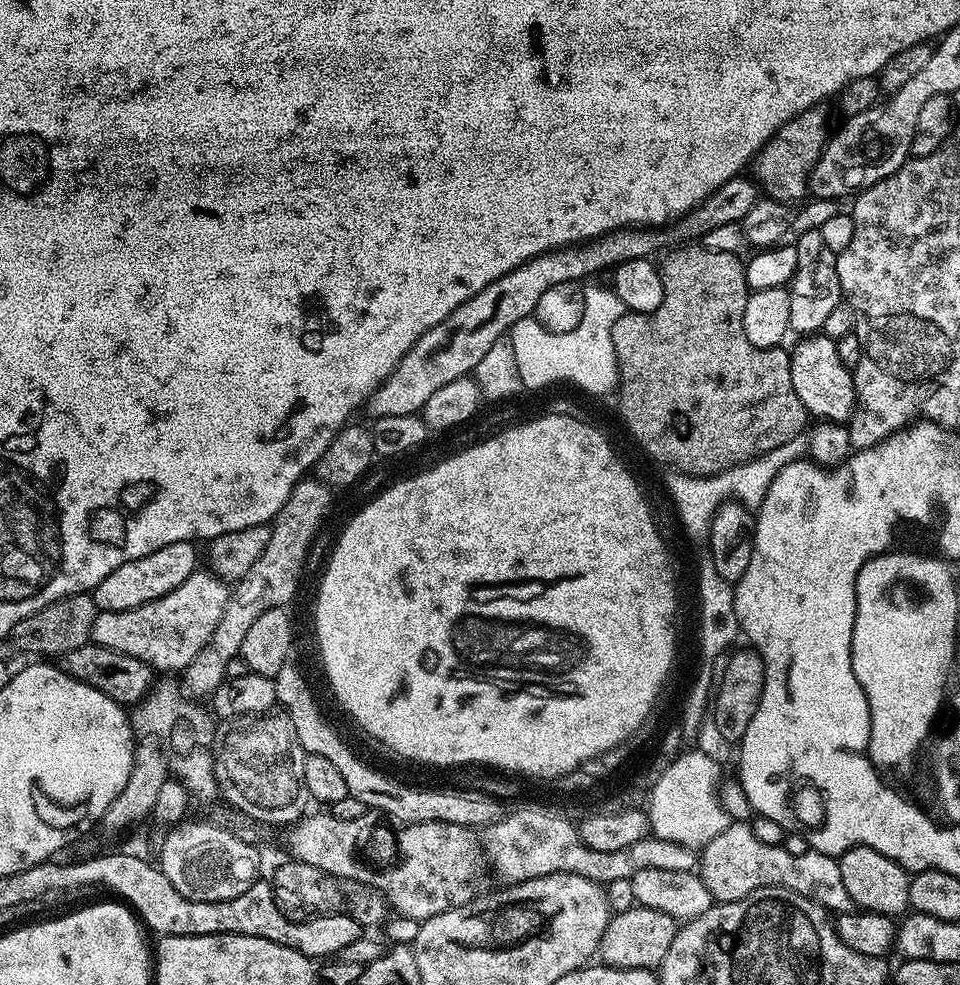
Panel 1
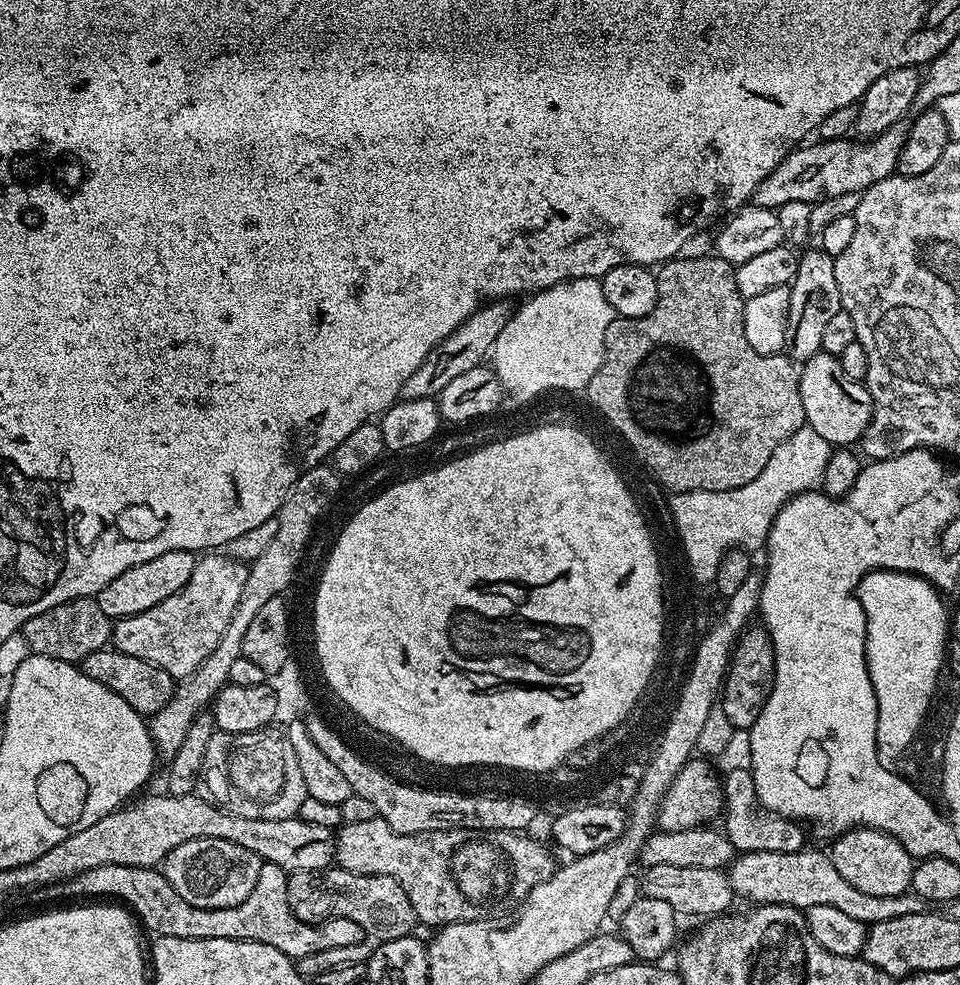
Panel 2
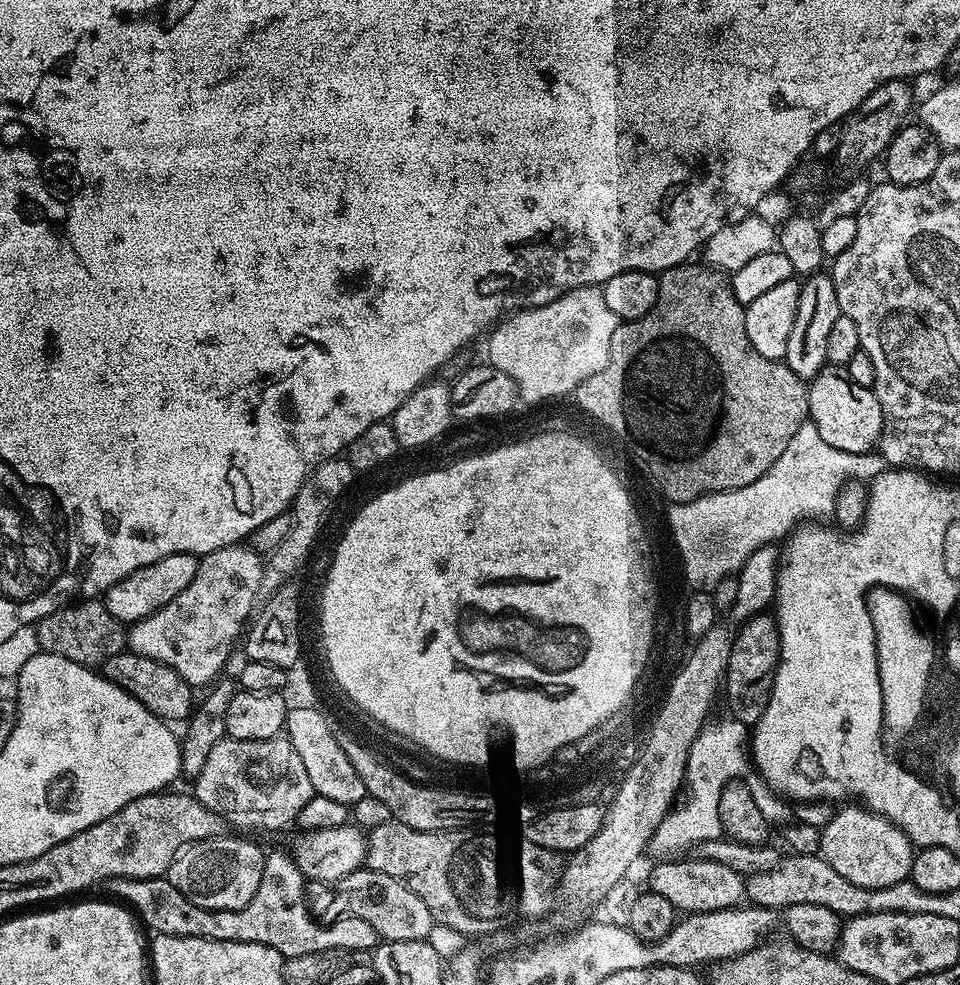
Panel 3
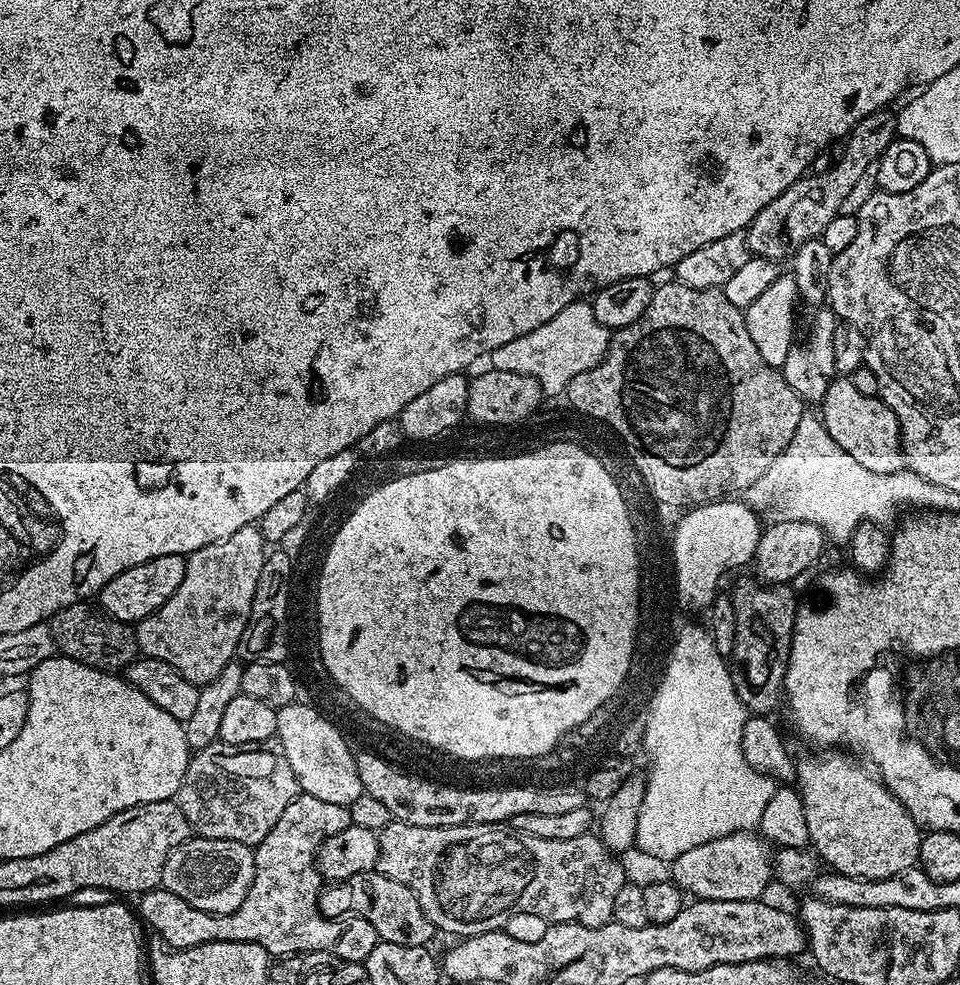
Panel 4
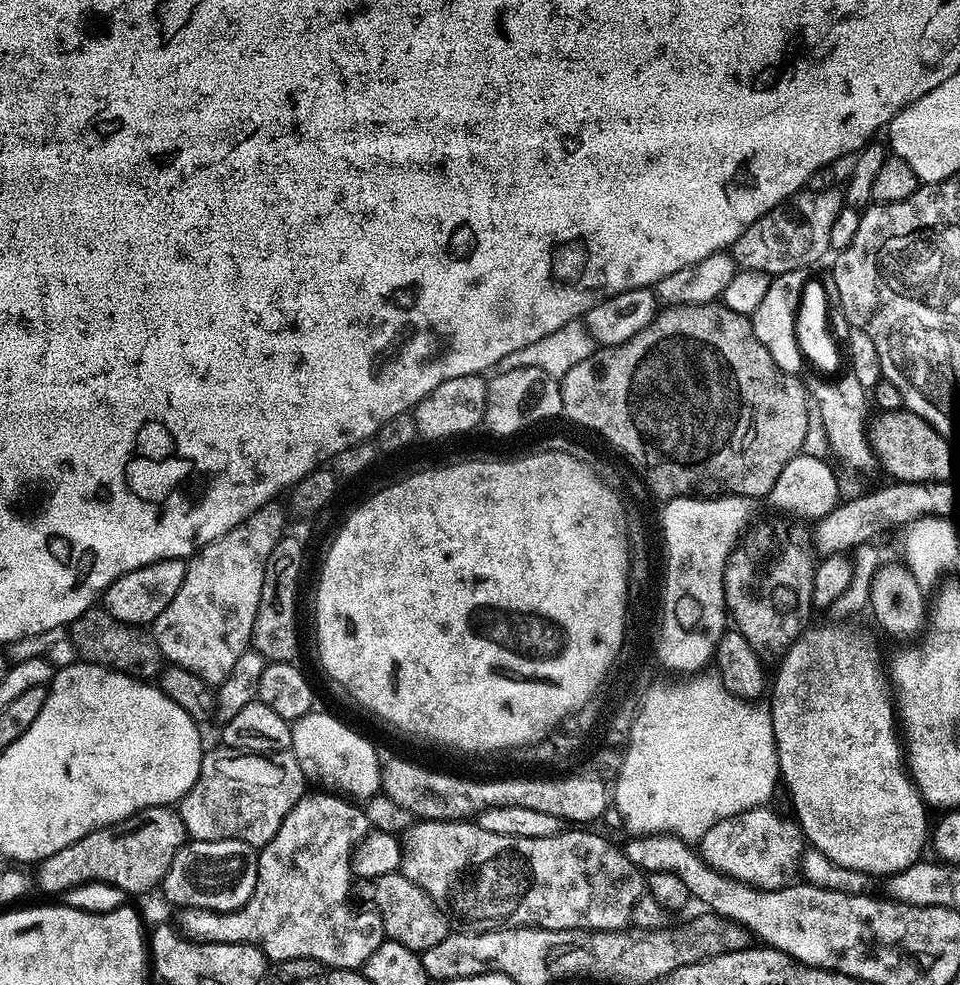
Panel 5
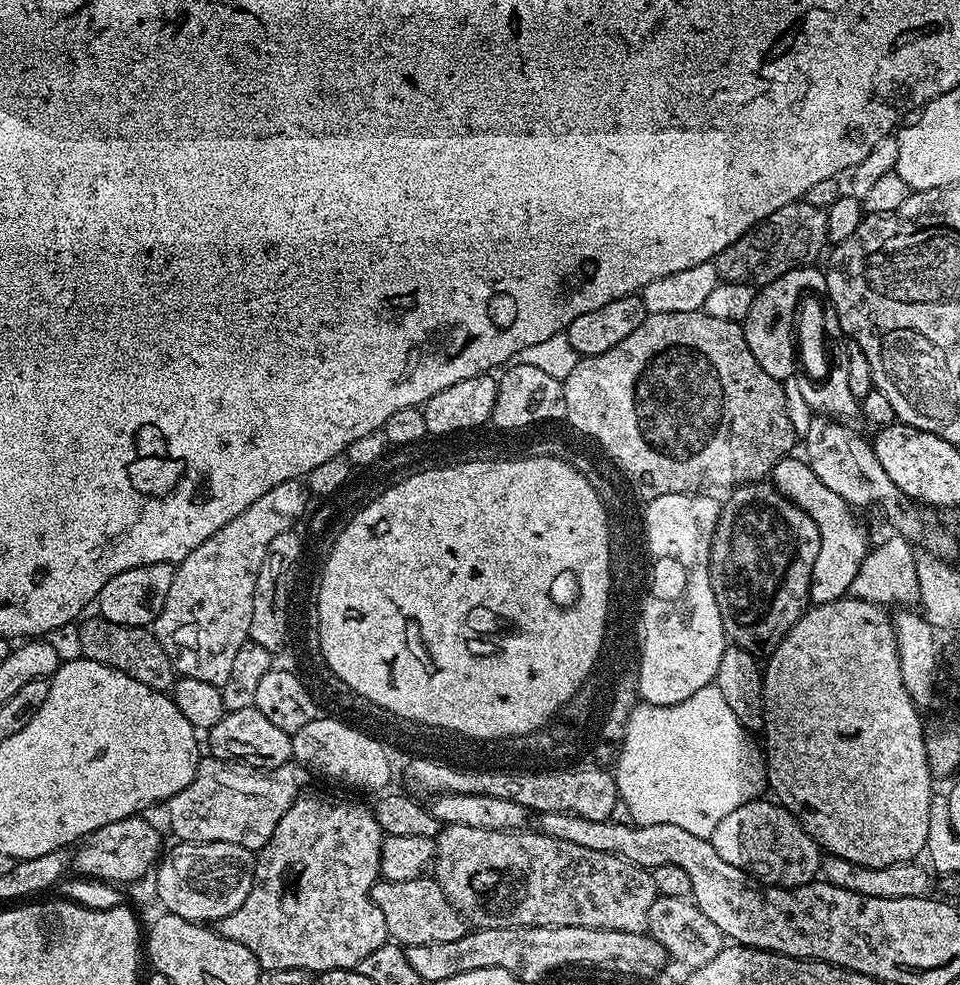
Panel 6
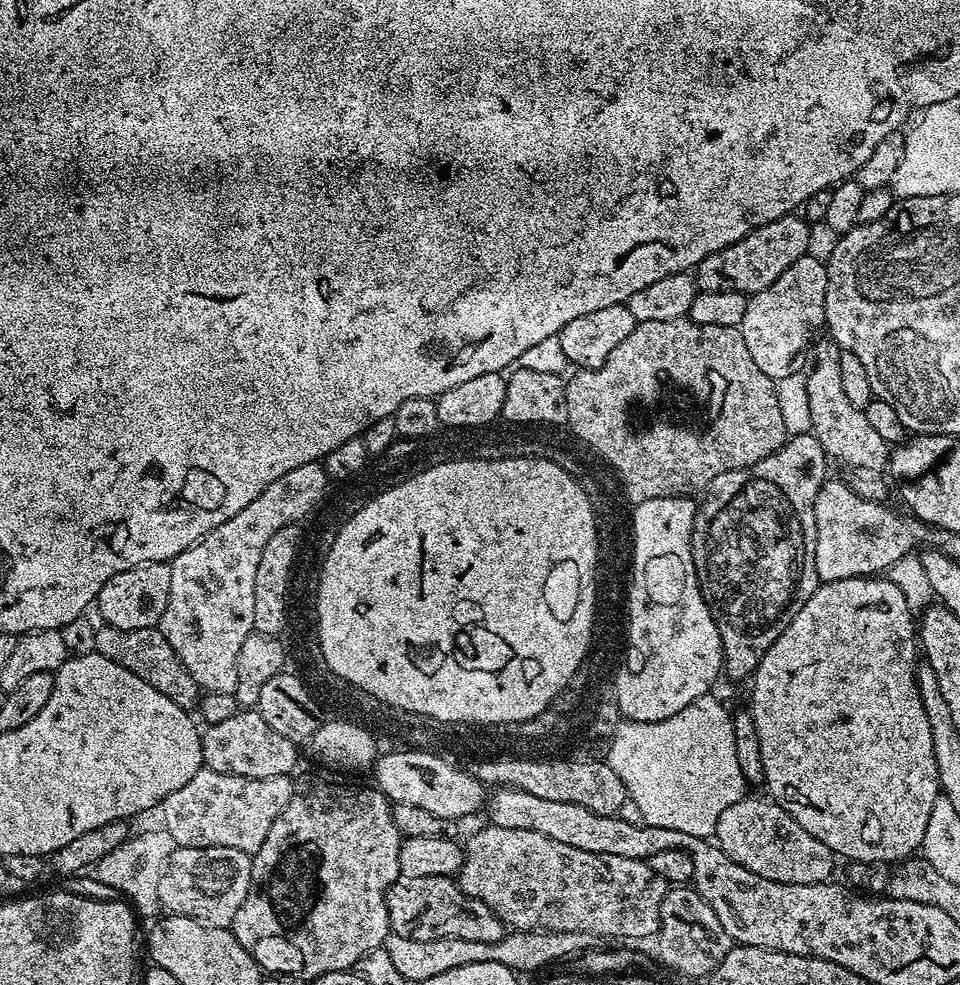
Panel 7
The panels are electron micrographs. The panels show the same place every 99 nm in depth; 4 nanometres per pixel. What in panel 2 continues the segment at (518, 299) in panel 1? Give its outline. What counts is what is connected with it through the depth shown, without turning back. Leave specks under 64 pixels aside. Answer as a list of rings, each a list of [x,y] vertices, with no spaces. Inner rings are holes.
[[[496,298],[477,308],[465,324],[454,329],[424,359],[422,366],[418,366],[418,370],[414,370],[414,374],[410,374],[410,378],[404,380],[403,399],[424,399],[427,395],[437,397],[443,388],[450,386],[450,382],[454,382],[454,378],[458,378],[458,374],[466,374],[466,370],[483,365],[488,352],[495,346],[498,334],[502,332],[502,328],[506,326],[509,317],[513,314],[513,305],[508,304],[511,303],[507,299]]]

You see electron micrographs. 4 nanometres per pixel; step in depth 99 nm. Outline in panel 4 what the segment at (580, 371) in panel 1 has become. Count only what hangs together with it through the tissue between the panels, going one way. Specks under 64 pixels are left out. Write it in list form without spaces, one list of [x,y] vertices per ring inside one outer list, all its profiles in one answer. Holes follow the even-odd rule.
[[[579,300],[560,310],[530,334],[520,335],[506,342],[505,346],[496,348],[489,353],[488,360],[502,368],[536,374],[550,392],[556,392],[572,374],[602,358],[610,340],[610,330],[594,318],[591,303]]]

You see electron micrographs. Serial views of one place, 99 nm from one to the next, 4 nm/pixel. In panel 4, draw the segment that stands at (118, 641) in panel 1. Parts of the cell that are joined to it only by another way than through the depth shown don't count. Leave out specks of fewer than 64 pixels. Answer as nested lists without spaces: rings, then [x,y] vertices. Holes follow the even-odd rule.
[[[247,524],[242,526],[242,530],[238,530],[234,534],[230,534],[230,538],[226,538],[222,542],[214,542],[210,546],[202,546],[197,552],[189,552],[186,556],[186,574],[182,578],[182,586],[178,586],[178,590],[174,590],[174,594],[168,601],[161,606],[152,616],[147,616],[145,620],[135,625],[136,629],[136,646],[143,655],[150,658],[158,658],[162,662],[166,662],[170,666],[174,666],[174,670],[178,670],[178,674],[182,674],[182,678],[186,678],[190,683],[197,686],[209,684],[218,674],[218,670],[222,670],[222,666],[233,663],[234,657],[237,655],[240,639],[248,625],[250,614],[254,610],[256,602],[256,591],[258,580],[262,577],[262,566],[264,565],[265,539],[260,533],[256,524]]]

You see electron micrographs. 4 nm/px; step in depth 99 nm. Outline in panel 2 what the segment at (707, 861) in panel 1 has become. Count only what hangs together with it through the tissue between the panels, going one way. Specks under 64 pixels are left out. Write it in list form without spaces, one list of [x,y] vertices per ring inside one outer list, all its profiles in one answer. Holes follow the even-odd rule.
[[[803,850],[788,854],[742,852],[732,861],[727,873],[733,893],[739,899],[741,896],[744,900],[752,900],[748,902],[753,905],[789,904],[801,910],[810,906],[835,906],[846,914],[846,918],[858,918],[858,922],[869,926],[890,922],[890,918],[902,918],[906,914],[918,914],[926,908],[925,901],[915,894],[881,898],[850,886],[850,882],[838,874],[827,851]]]

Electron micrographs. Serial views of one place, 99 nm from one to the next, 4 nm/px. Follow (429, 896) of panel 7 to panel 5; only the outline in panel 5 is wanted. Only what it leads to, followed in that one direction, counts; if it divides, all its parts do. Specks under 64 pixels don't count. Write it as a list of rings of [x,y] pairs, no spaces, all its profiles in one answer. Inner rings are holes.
[[[399,871],[375,876],[369,880],[360,880],[355,885],[354,892],[368,903],[365,905],[376,912],[378,918],[382,918],[385,937],[410,950],[422,954],[430,950],[430,946],[442,942],[442,938],[446,938],[449,934],[448,917],[442,910],[438,910],[438,906],[423,890],[414,886],[414,882],[410,882],[410,878],[406,878]]]

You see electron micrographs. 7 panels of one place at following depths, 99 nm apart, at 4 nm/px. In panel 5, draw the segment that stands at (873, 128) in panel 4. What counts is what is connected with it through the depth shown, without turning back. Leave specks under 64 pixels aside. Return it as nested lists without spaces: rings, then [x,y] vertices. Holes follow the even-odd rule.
[[[833,186],[817,192],[801,190],[794,198],[776,204],[762,218],[758,218],[734,241],[730,255],[741,269],[753,268],[767,272],[769,277],[790,270],[807,269],[808,264],[820,260],[829,251],[830,229],[840,210],[845,207],[844,193]]]

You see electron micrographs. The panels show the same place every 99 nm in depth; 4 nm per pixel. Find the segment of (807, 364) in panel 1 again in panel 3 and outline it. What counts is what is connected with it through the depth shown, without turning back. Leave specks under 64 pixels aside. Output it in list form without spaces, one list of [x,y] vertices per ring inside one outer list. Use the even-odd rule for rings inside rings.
[[[828,364],[808,384],[808,420],[818,428],[822,439],[838,450],[862,455],[879,445],[884,415],[875,391],[858,386],[850,378],[847,367]]]

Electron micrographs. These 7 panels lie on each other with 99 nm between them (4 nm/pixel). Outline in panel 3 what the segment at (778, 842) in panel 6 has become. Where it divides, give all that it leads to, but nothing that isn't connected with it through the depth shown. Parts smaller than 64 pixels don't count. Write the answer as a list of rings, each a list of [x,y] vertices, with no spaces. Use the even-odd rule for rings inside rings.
[[[668,858],[657,863],[660,865],[653,870],[647,884],[651,891],[669,899],[681,913],[713,912],[723,908],[734,908],[745,899],[745,877],[732,870],[730,866],[707,858],[684,859],[688,858]]]

